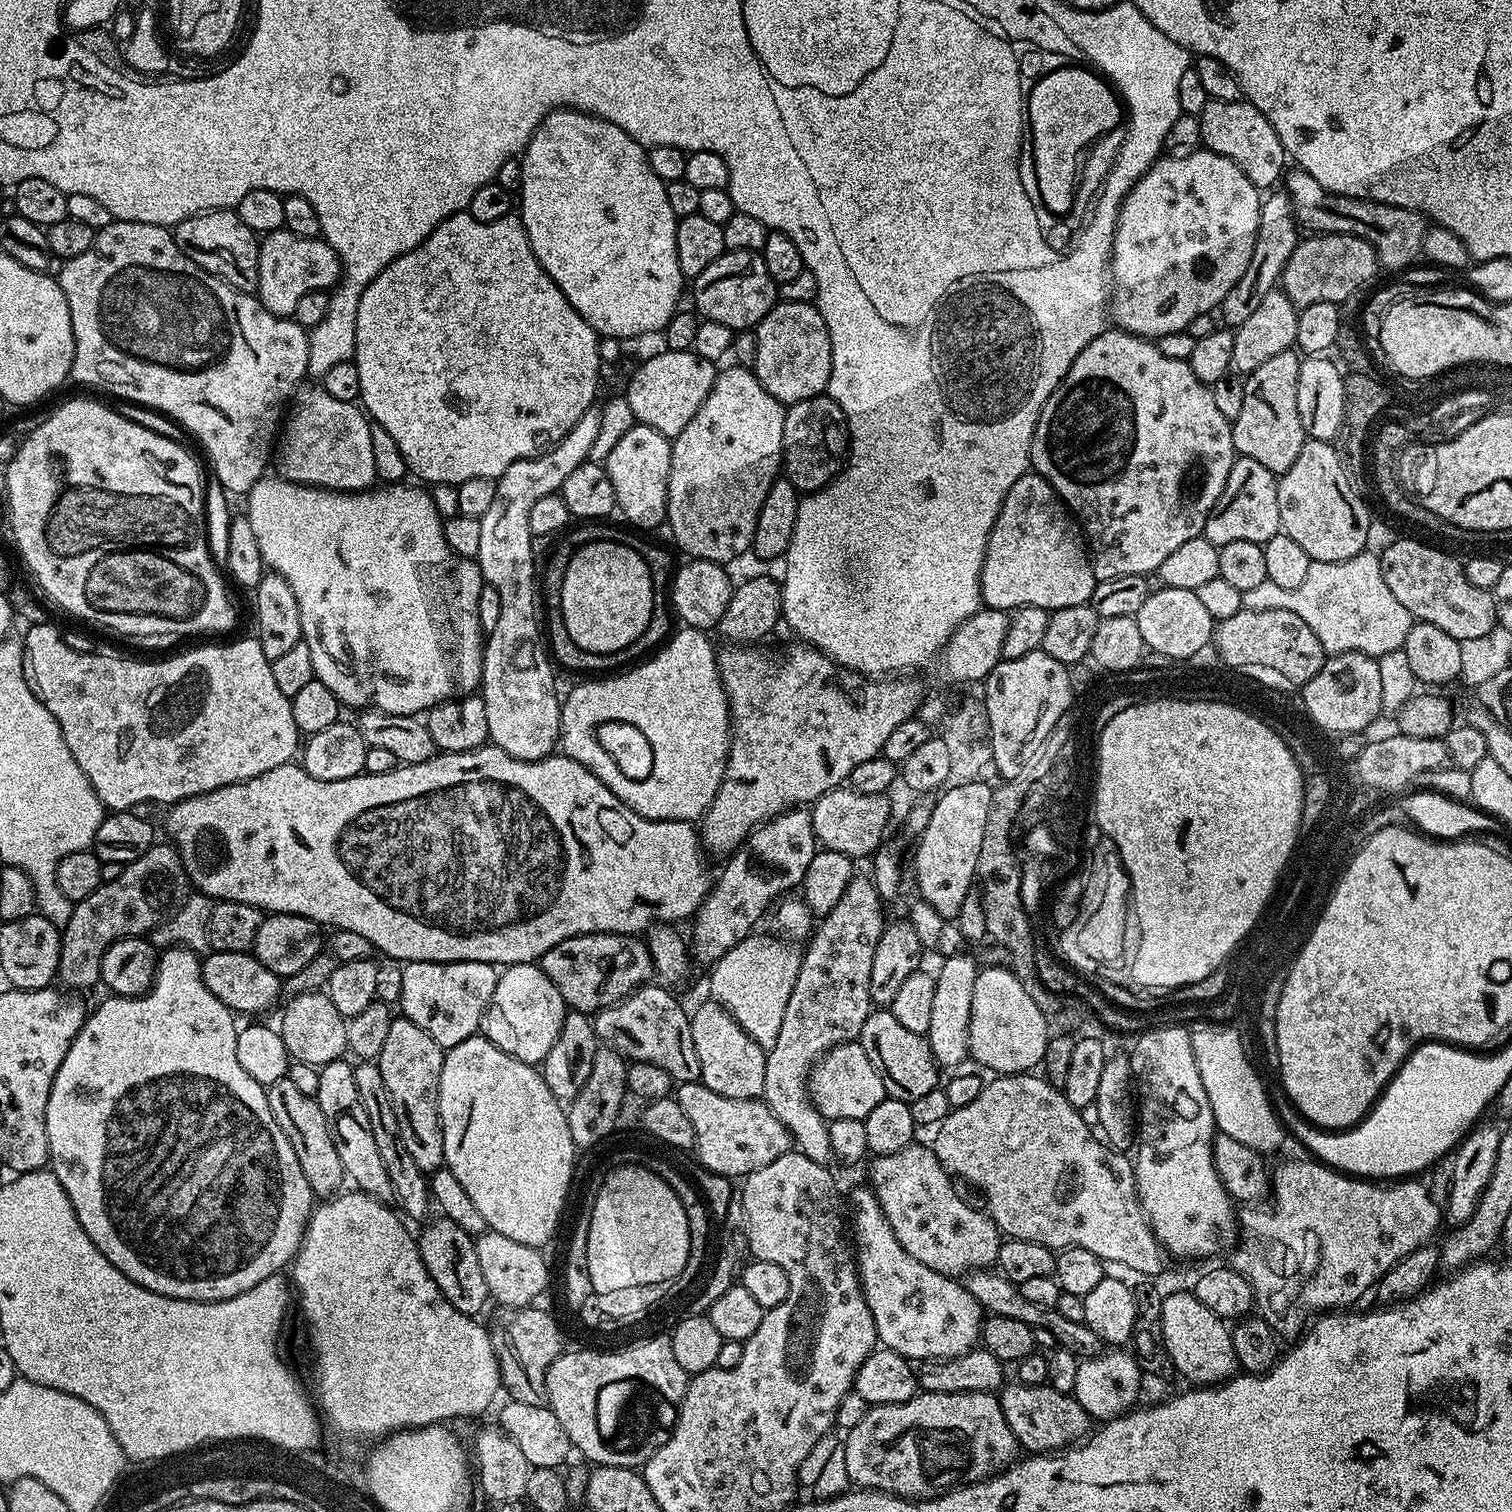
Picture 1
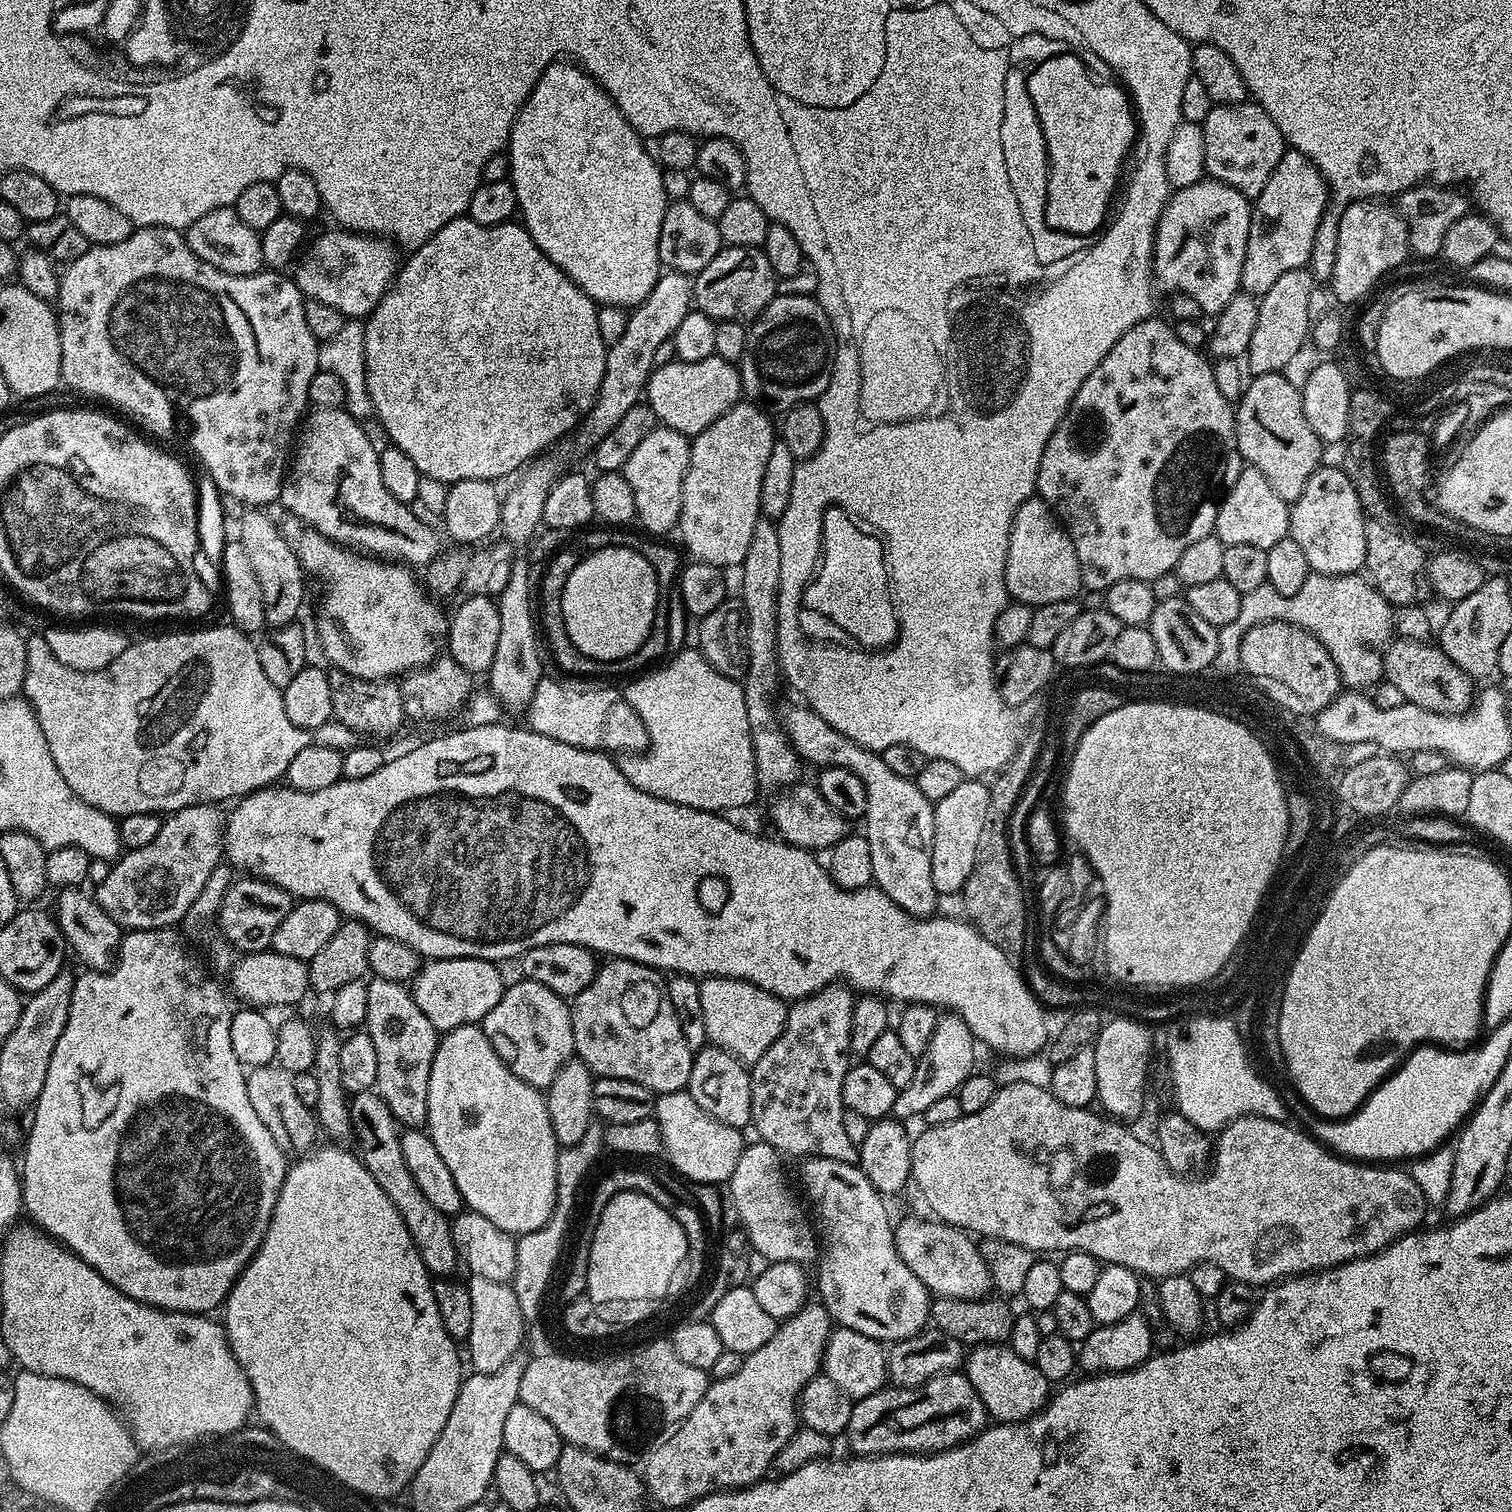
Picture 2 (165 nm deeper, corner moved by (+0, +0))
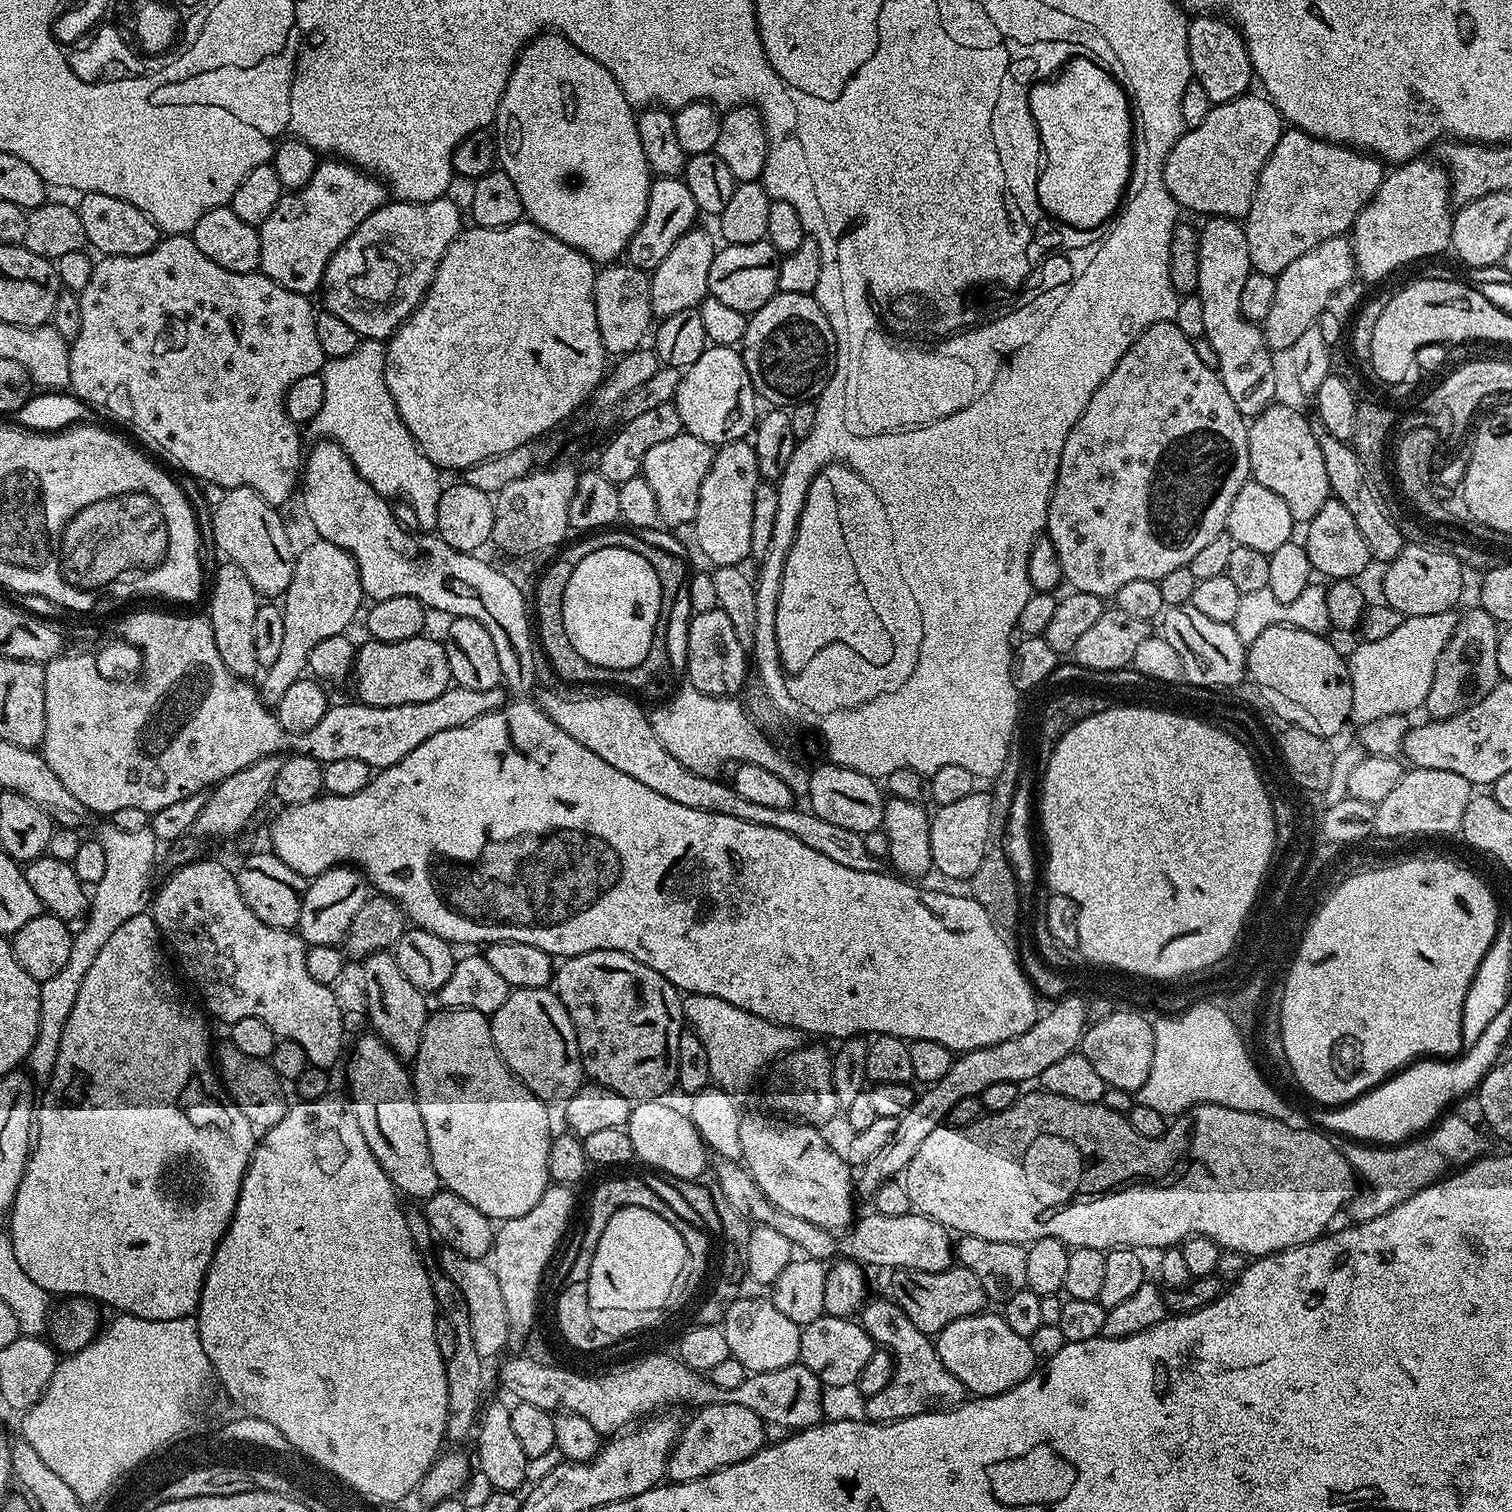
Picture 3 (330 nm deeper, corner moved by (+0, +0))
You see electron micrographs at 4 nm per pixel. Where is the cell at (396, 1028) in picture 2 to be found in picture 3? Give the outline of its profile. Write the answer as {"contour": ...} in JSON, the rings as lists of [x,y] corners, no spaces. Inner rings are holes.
{"contour":[[[391,951],[375,952],[363,957],[362,965],[366,974],[366,998],[368,999],[366,1016],[372,1019],[371,1031],[380,1037],[380,1041],[389,1048],[395,1056],[408,1062],[413,1059],[422,1042],[424,1027],[430,1015],[430,1007],[425,993],[419,992],[398,970],[398,962]]]}

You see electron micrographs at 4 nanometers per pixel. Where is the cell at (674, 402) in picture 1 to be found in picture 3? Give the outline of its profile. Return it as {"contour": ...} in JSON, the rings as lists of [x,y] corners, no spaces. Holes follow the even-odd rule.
{"contour":[[[705,348],[698,362],[681,371],[674,403],[681,429],[713,446],[745,439],[758,419],[754,382],[750,382],[746,362],[736,348]]]}

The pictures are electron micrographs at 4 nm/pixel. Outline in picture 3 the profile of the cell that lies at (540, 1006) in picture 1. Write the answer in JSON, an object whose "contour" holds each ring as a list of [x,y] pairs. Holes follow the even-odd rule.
{"contour":[[[551,987],[511,989],[506,1002],[491,1013],[490,1023],[492,1041],[504,1065],[545,1104],[555,1106],[567,1102],[585,1083],[578,1038],[570,1014]]]}

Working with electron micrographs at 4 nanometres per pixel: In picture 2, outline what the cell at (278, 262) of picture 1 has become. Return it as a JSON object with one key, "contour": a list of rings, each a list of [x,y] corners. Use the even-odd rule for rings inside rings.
{"contour":[[[347,230],[335,231],[322,233],[312,245],[309,243],[303,249],[295,265],[296,285],[305,298],[326,302],[326,306],[334,306],[334,310],[341,312],[345,318],[366,318],[376,309],[378,302],[396,279],[397,245],[388,238]]]}

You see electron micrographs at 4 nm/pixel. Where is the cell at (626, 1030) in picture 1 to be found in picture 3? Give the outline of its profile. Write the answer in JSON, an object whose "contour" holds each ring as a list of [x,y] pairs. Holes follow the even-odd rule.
{"contour":[[[594,950],[563,959],[554,972],[554,990],[570,1014],[584,1075],[591,1083],[614,1090],[633,1102],[659,1100],[676,1088],[682,996],[658,970],[630,958],[625,952]]]}

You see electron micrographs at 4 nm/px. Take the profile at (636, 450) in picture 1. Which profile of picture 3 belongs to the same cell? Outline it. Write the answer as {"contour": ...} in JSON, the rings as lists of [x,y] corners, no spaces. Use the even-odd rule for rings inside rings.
{"contour":[[[683,430],[667,442],[661,442],[659,446],[650,446],[650,450],[646,450],[646,458],[640,471],[654,490],[658,514],[665,525],[692,524],[695,521],[702,478],[706,478],[706,474],[712,469],[713,455],[713,445],[702,442],[702,438],[694,438]]]}

